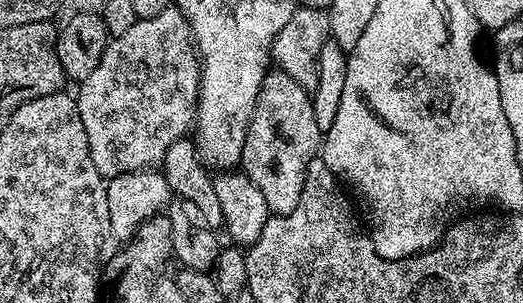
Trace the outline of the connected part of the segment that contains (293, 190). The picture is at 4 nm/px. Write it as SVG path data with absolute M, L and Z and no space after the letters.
M273 68L262 79L258 99L246 131L239 168L262 191L266 207L274 217L290 215L302 199L308 164L317 160L322 145L322 130L314 123L314 107L309 90L302 88L290 75Z

